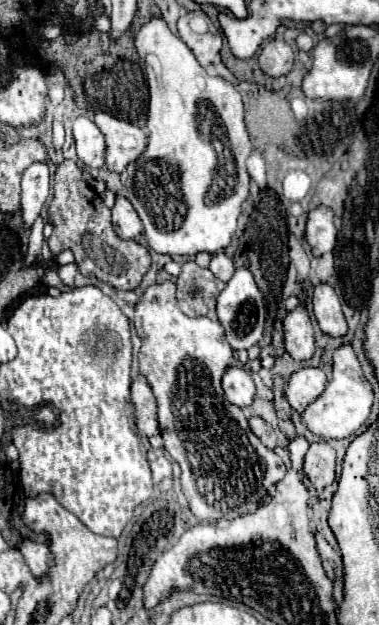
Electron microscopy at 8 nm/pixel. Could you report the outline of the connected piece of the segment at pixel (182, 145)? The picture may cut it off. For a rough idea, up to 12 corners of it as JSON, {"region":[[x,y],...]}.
{"region":[[151,17],[123,195],[157,253],[223,251],[253,143],[233,85]]}

